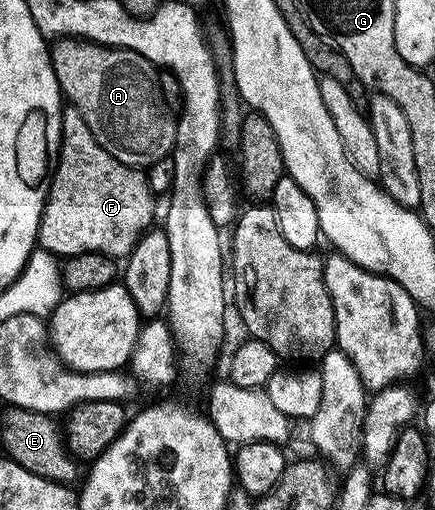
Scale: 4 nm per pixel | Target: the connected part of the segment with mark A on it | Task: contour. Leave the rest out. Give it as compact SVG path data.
M66 38L58 41L51 50L53 56L53 67L55 68L55 76L61 85L61 93L64 101L68 103L72 109L79 112L79 116L83 116L83 120L91 128L91 132L99 140L99 144L104 146L107 152L111 152L111 156L115 156L115 160L119 160L128 166L138 168L150 168L149 166L157 166L161 161L168 159L172 155L174 148L177 147L177 123L175 110L165 103L165 94L161 91L161 78L158 67L152 66L148 60L141 54L135 53L134 50L113 50L109 46L96 46L93 42L83 42L75 38Z

